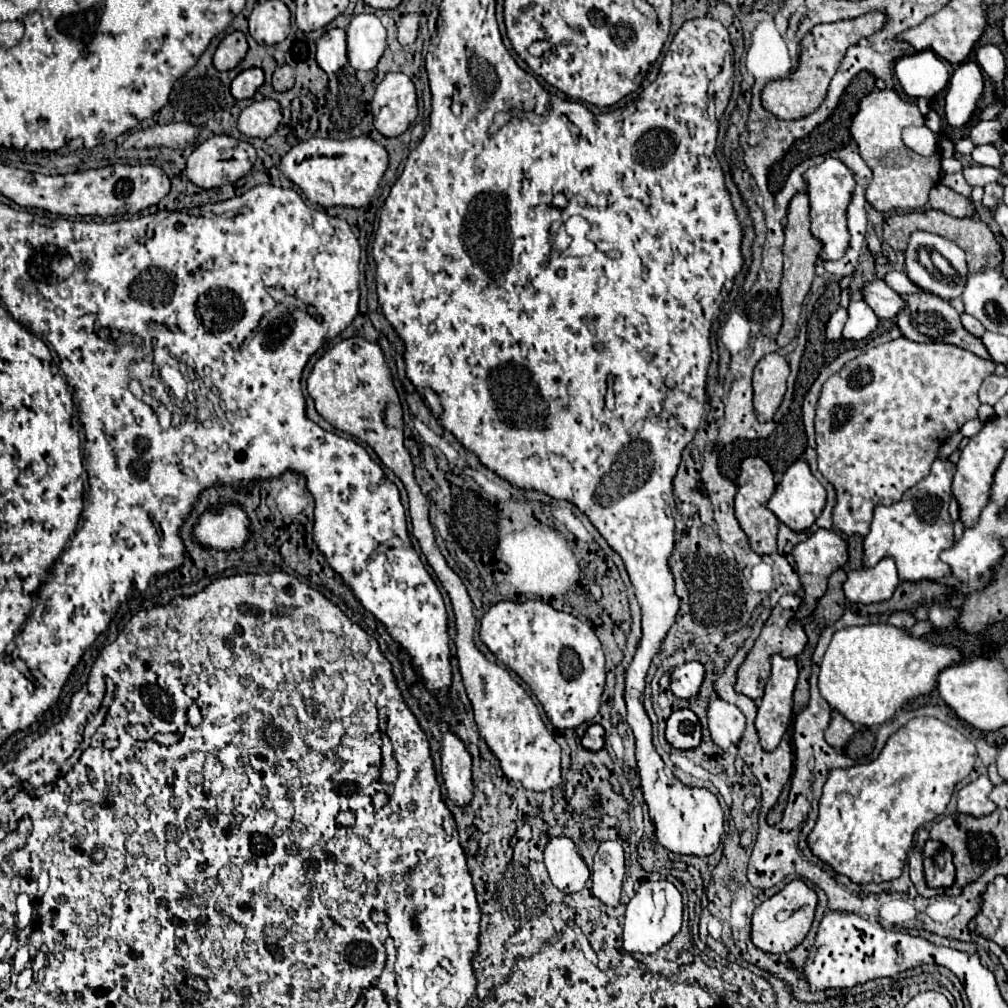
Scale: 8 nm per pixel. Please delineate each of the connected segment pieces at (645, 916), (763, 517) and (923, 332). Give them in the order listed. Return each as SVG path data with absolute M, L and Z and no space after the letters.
M648 880L642 882L636 890L634 898L630 898L626 906L626 920L624 920L624 950L634 954L654 954L658 948L668 944L680 930L682 924L682 896L676 886L668 880Z
M746 458L740 468L738 476L738 492L734 498L734 510L736 510L736 520L744 534L748 536L750 550L756 554L772 554L776 550L776 532L778 532L778 518L766 508L768 498L774 494L776 482L772 476L772 470L762 458Z
M916 292L916 294L902 294L902 298L906 298L906 310L902 310L902 314L898 314L896 324L902 330L902 334L908 340L914 342L944 342L944 344L954 344L960 348L966 348L970 352L974 352L980 358L990 358L982 340L974 338L972 334L968 334L964 330L964 326L960 324L960 314L948 304L948 300L938 298L936 294L930 292Z

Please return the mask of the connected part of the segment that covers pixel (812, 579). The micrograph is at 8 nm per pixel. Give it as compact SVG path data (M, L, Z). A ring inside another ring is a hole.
M816 530L812 536L808 536L806 542L800 542L798 546L794 546L792 556L796 560L796 568L798 568L798 576L802 582L802 606L798 608L798 620L804 620L806 616L812 614L812 610L816 608L816 602L824 596L826 592L826 580L828 576L842 568L848 562L848 550L846 550L846 542L832 530Z

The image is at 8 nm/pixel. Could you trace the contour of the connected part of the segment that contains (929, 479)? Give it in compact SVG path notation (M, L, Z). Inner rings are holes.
M936 460L930 474L916 486L906 490L900 502L892 506L878 506L874 510L870 532L864 538L862 562L866 568L876 566L882 558L890 556L898 566L898 576L902 582L942 580L950 574L950 566L940 562L940 552L948 550L954 544L952 520L948 514L954 470L956 466L950 460Z

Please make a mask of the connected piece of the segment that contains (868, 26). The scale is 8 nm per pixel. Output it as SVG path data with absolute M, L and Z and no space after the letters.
M870 12L870 14L858 16L854 20L842 20L842 22L814 26L800 42L798 68L788 78L772 80L764 86L762 106L768 112L772 112L776 118L782 118L782 120L796 120L796 118L802 118L802 116L808 116L810 112L814 112L822 104L828 82L832 80L834 72L838 70L840 60L844 58L848 46L856 44L860 38L866 38L866 36L878 32L884 26L884 20L886 20L886 16L882 12Z

